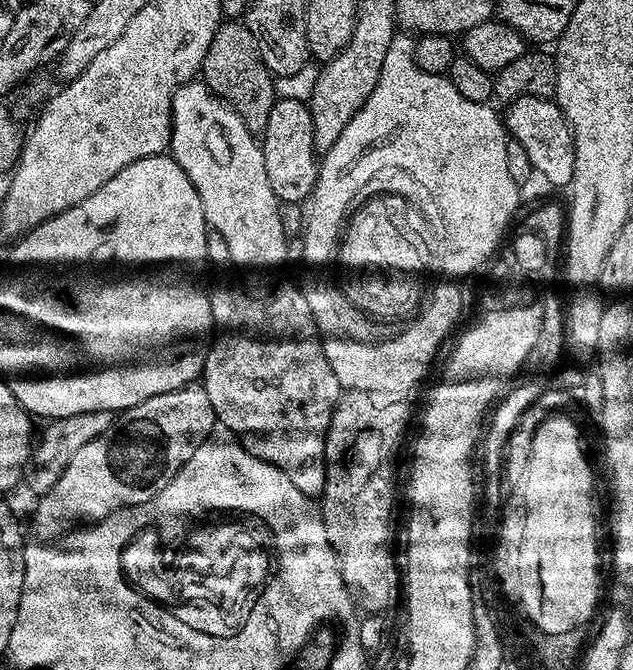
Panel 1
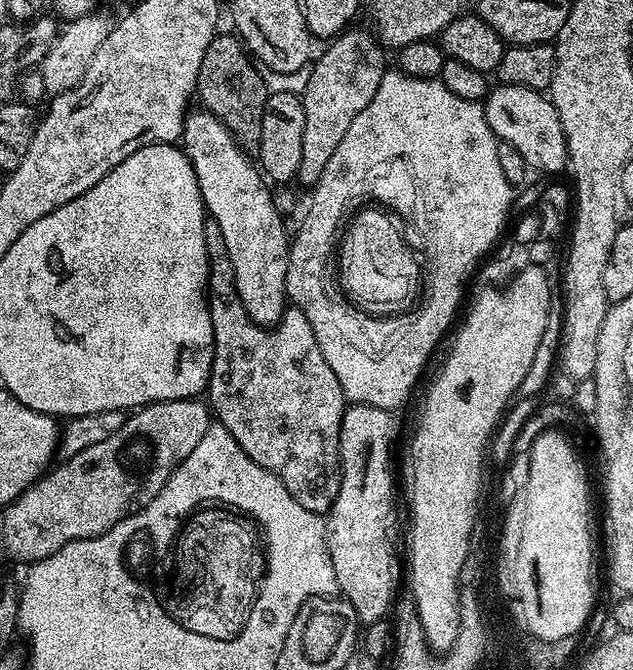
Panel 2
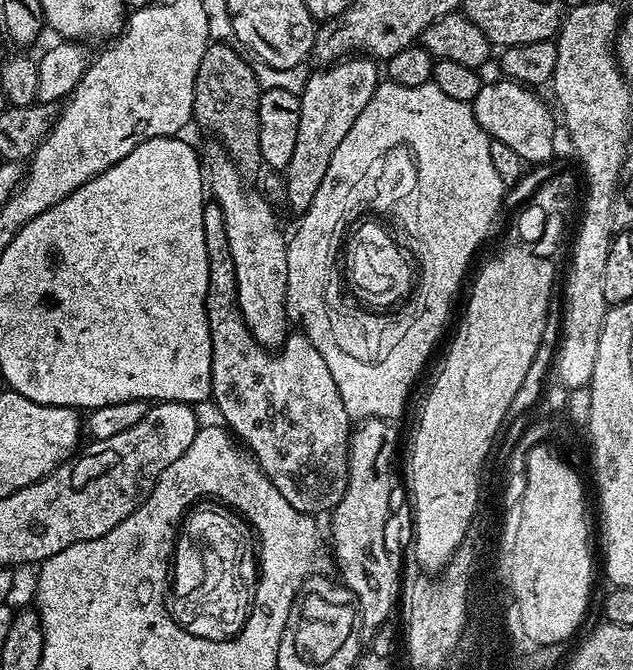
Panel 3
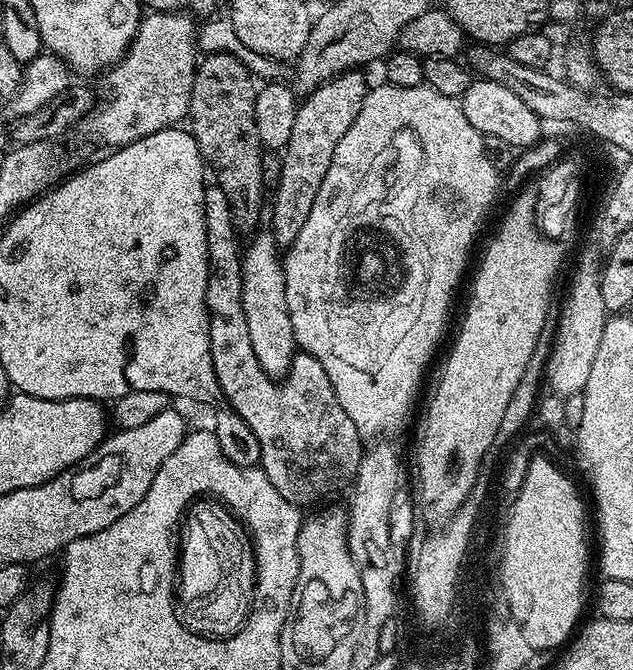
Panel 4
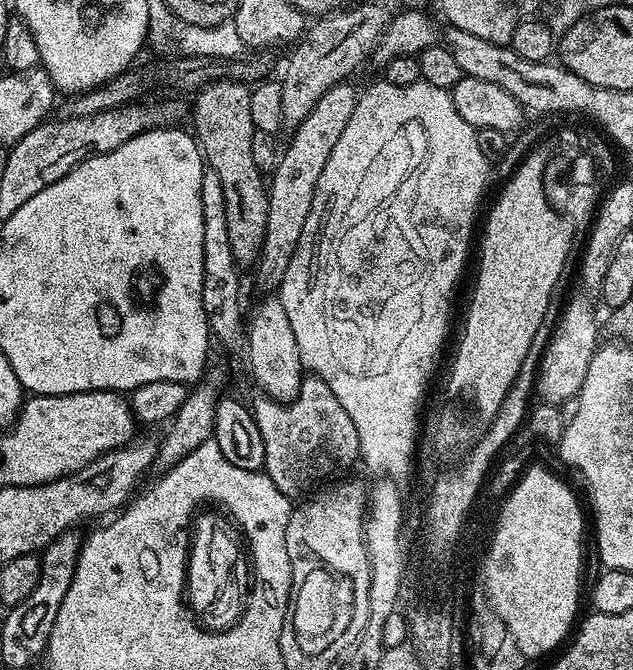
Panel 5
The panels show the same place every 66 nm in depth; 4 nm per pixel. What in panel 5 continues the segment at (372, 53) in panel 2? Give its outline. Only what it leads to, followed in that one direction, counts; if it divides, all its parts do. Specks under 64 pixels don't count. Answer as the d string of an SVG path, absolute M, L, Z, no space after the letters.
M352 82L336 84L326 90L326 94L318 98L318 106L314 106L314 110L310 110L310 114L306 114L304 121L289 135L292 137L288 145L283 145L278 168L270 175L266 238L254 268L257 282L265 284L268 290L279 289L286 274L286 266L290 266L290 258L294 258L294 250L298 250L298 238L302 238L302 226L306 226L306 218L310 215L314 190L318 190L318 178L322 178L322 170L330 153L338 143L338 138L342 138L342 130L346 130L350 114L354 114L357 95L358 88Z

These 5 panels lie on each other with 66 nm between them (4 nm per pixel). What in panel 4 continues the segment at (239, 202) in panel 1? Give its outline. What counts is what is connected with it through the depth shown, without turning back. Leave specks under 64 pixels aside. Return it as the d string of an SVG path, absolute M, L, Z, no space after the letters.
M271 231L259 232L251 237L253 240L249 244L247 241L243 245L240 257L242 310L246 314L246 326L250 326L250 346L254 346L254 358L258 358L268 376L283 378L288 375L298 345L290 322L290 310L286 306L286 278L281 249L276 247Z

